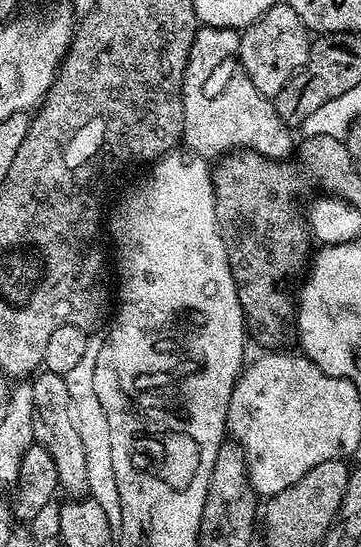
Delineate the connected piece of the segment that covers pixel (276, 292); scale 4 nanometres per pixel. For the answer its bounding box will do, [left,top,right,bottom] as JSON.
[211,148,309,348]

